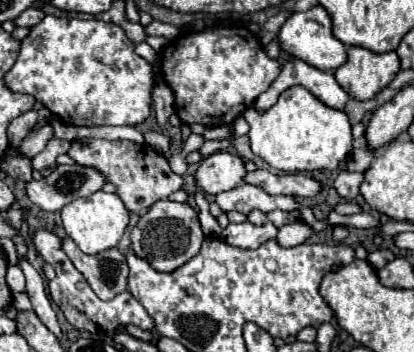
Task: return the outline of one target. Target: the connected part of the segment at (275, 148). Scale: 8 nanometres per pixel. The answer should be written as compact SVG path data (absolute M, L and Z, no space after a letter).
M293 85L287 91L281 93L279 101L263 111L263 115L247 115L245 111L245 119L251 127L249 131L249 139L251 139L251 149L255 155L263 157L271 167L279 169L279 171L287 171L287 173L295 173L295 171L313 171L313 169L337 169L345 157L349 155L349 151L353 149L353 137L351 137L351 123L345 111L327 107L325 103L321 103L313 93L309 93L305 87L301 85Z

